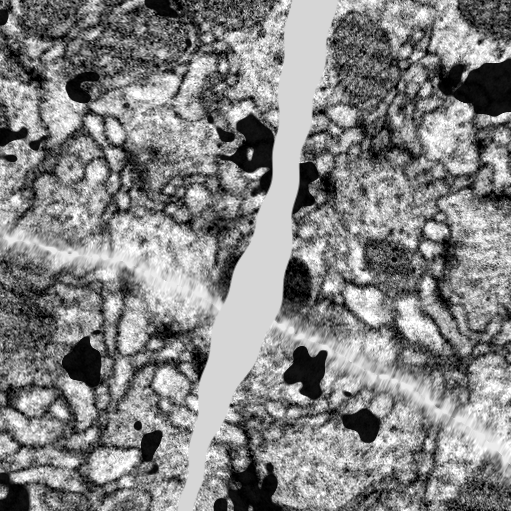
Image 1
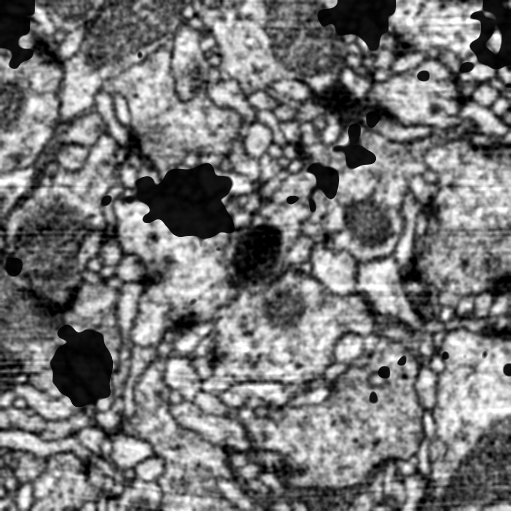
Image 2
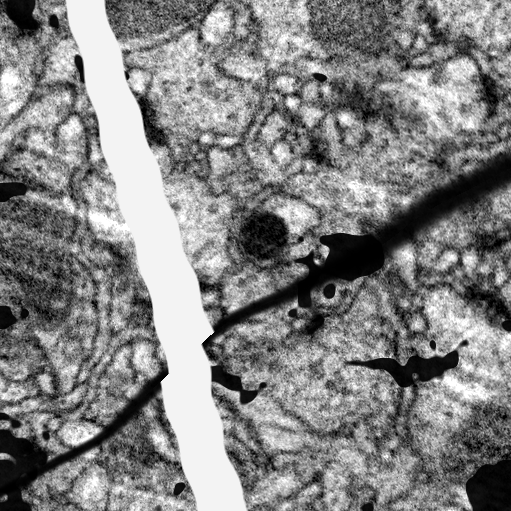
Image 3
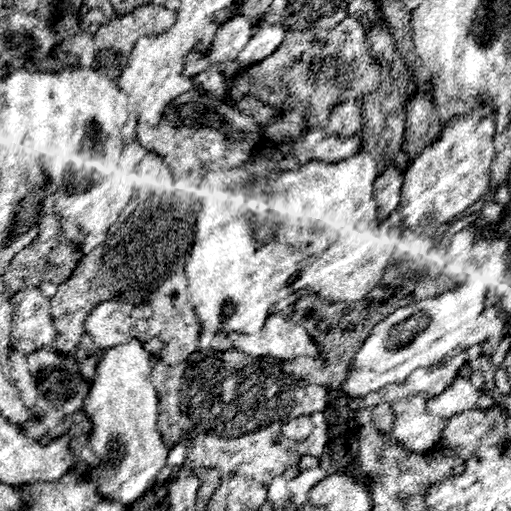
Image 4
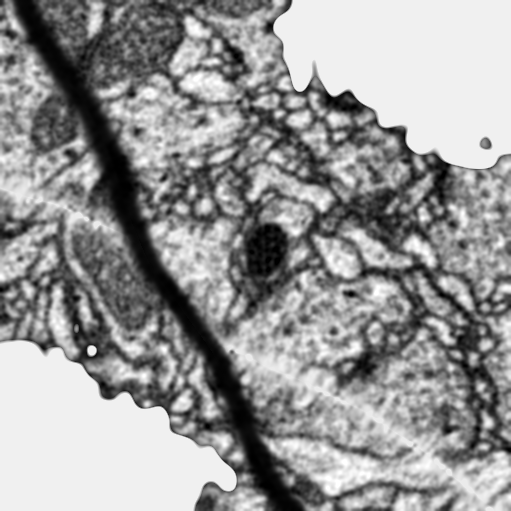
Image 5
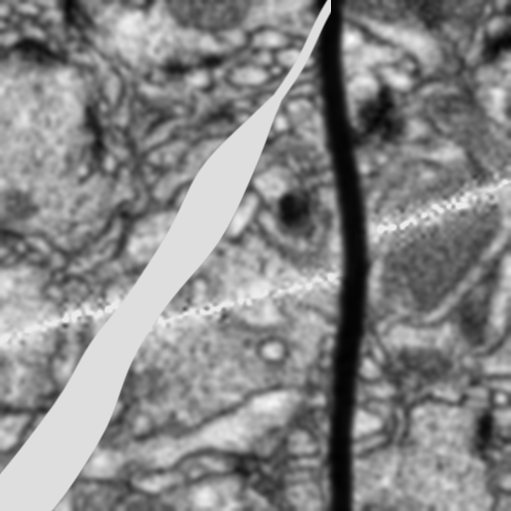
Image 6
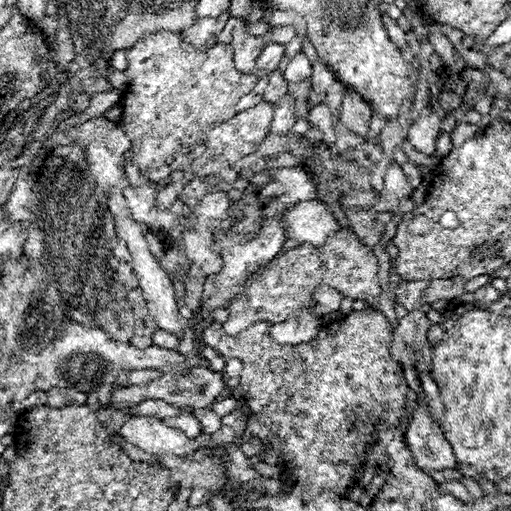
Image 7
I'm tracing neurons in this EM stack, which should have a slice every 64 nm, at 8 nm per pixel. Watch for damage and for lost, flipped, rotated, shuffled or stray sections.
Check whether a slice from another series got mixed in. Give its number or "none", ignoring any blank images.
4

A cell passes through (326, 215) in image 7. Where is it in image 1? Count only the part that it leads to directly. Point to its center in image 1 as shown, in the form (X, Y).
(369, 304)

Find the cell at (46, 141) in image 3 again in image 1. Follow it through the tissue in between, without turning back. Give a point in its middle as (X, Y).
(70, 169)

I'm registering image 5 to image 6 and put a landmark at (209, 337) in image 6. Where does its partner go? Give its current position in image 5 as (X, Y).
(377, 390)

